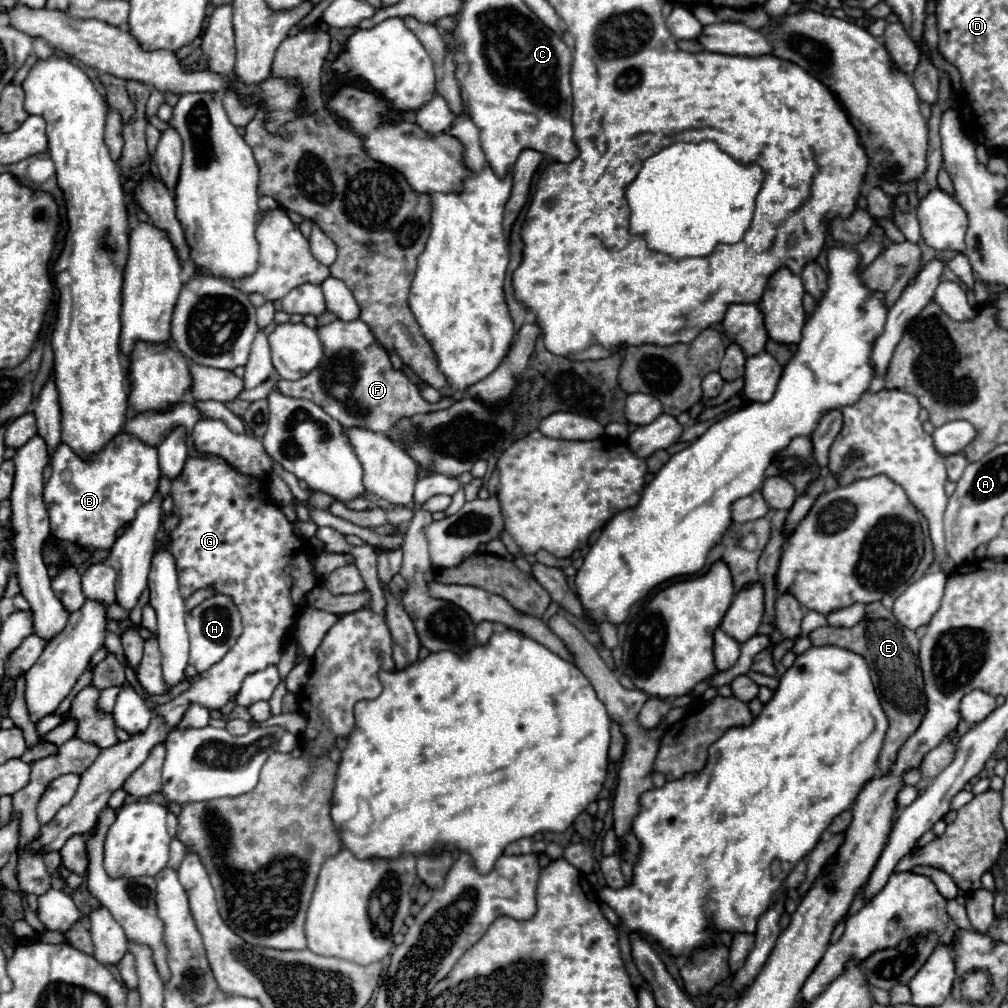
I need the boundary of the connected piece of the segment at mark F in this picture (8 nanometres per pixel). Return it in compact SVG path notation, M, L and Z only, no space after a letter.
M333 320L331 324L317 328L317 332L325 356L315 370L311 370L299 380L283 380L279 376L269 376L257 388L243 390L241 398L253 402L259 398L267 398L271 390L279 390L281 394L291 398L313 400L345 428L365 428L383 434L389 434L403 418L413 418L453 404L453 398L441 398L437 404L423 400L419 388L401 370L393 368L387 350L375 340L373 332L365 322Z

